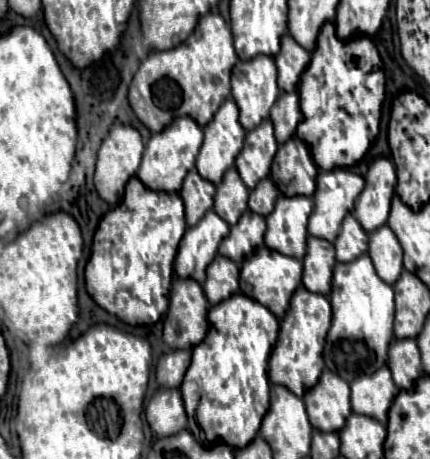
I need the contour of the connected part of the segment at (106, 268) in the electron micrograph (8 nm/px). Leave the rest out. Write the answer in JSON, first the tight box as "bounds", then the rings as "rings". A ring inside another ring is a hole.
{"bounds":[86,176,186,326],"rings":[[[136,176],[130,178],[130,182],[126,184],[124,200],[112,212],[104,214],[94,234],[92,258],[86,266],[86,290],[92,296],[92,300],[106,312],[114,314],[116,318],[132,326],[158,322],[166,314],[168,292],[174,272],[174,258],[178,254],[178,242],[182,240],[184,232],[186,232],[186,218],[178,194],[154,192],[146,188]]]}

